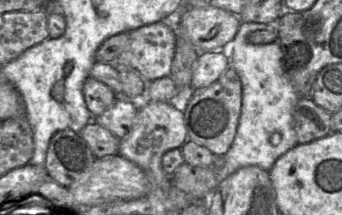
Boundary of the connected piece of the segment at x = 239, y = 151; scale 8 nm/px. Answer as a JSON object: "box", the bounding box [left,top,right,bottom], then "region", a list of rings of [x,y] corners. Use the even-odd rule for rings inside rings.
{"box":[219,22,301,178],"region":[[[241,22],[229,46],[230,66],[235,69],[242,84],[242,106],[233,143],[220,160],[219,178],[227,178],[240,168],[252,165],[270,171],[280,156],[298,144],[293,127],[293,110],[301,96],[283,72],[281,47],[277,41],[251,44],[247,40],[252,32],[271,26]]]}

